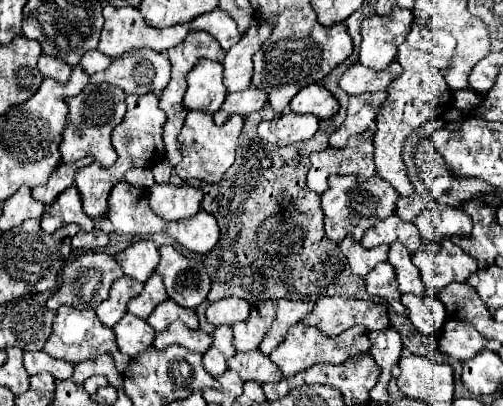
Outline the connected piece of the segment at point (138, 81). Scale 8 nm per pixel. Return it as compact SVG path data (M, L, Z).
M135 50L123 58L115 58L113 64L91 76L93 84L113 84L125 94L161 92L169 84L171 64L169 58L153 50Z

